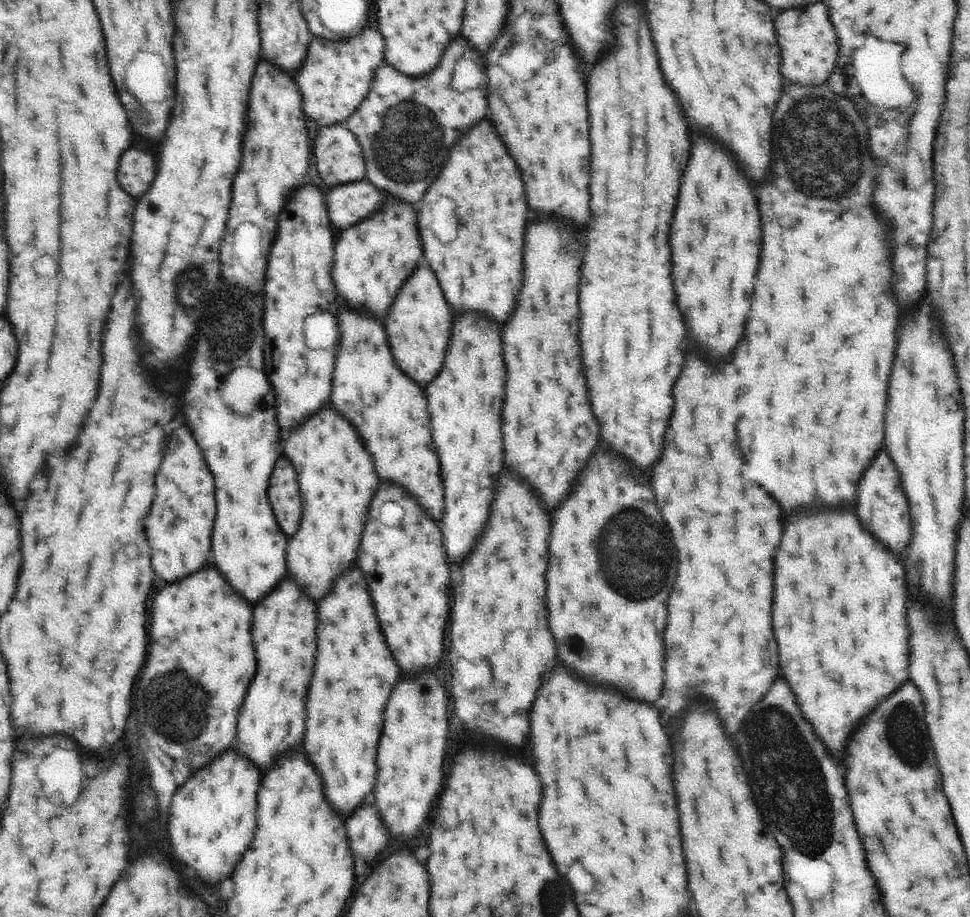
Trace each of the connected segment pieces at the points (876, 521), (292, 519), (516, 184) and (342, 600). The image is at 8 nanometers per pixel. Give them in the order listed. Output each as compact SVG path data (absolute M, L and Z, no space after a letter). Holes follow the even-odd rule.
M882 448L880 454L876 454L876 460L872 460L870 468L860 478L856 512L860 516L862 526L866 530L870 530L874 536L878 536L878 540L888 544L890 550L902 552L910 544L912 532L910 532L908 498L904 496L904 490L902 490L902 484L900 484L900 476L896 472L896 466L888 458L886 448Z
M284 456L276 462L274 472L270 476L268 498L282 532L292 538L300 526L302 500L300 500L298 482L296 482L296 470Z
M482 120L454 144L444 170L420 201L417 214L424 256L440 280L446 300L456 306L456 314L476 310L500 324L508 320L522 284L526 214L520 168L508 156L492 122ZM454 230L454 240L438 240Z
M352 568L344 576L340 576L340 580L336 580L336 584L332 586L332 592L318 600L318 620L318 654L312 684L308 690L304 746L310 752L312 764L324 780L328 802L334 806L336 812L352 814L354 808L358 808L364 798L372 794L376 784L376 754L384 724L384 706L400 678L400 668L396 660L392 660L392 652L380 632L376 610L360 568Z

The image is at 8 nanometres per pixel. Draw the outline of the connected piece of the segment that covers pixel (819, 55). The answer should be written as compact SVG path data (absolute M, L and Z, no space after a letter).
M810 4L808 8L792 8L776 18L776 34L782 46L782 76L792 84L822 84L832 76L838 58L838 36L834 34L828 5Z

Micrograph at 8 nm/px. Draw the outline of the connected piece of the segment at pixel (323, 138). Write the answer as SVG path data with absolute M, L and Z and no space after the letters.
M343 123L318 128L313 143L312 162L317 166L320 178L329 188L358 182L364 179L367 173L362 145Z

